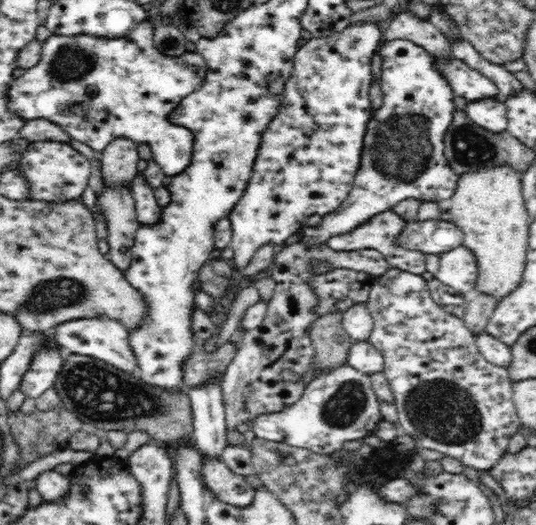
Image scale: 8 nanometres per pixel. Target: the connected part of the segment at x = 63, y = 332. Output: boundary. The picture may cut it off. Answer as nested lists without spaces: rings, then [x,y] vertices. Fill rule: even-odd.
[[[77,319],[57,324],[52,330],[54,342],[76,355],[104,360],[123,372],[138,373],[138,362],[129,344],[127,329],[117,320]]]

